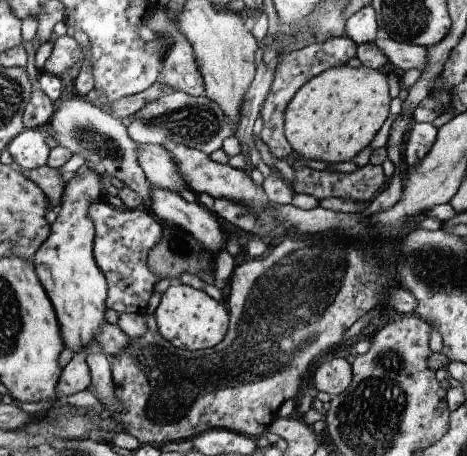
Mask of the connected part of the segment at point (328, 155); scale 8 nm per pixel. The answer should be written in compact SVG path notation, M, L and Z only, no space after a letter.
M337 65L300 88L285 111L285 136L302 159L336 164L352 161L376 137L390 116L391 97L385 70Z

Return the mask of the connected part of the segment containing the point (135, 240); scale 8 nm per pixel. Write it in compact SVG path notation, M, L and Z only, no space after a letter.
M100 201L89 209L96 224L94 254L99 268L106 274L107 309L116 313L145 313L156 284L162 279L147 264L150 251L163 236L163 222L146 208L116 208Z

